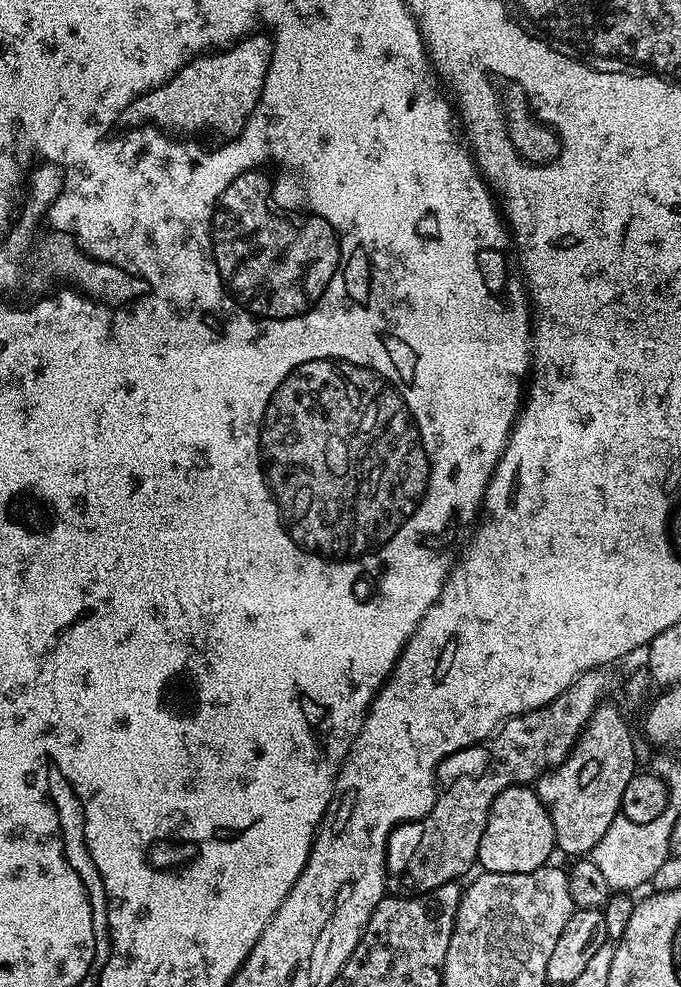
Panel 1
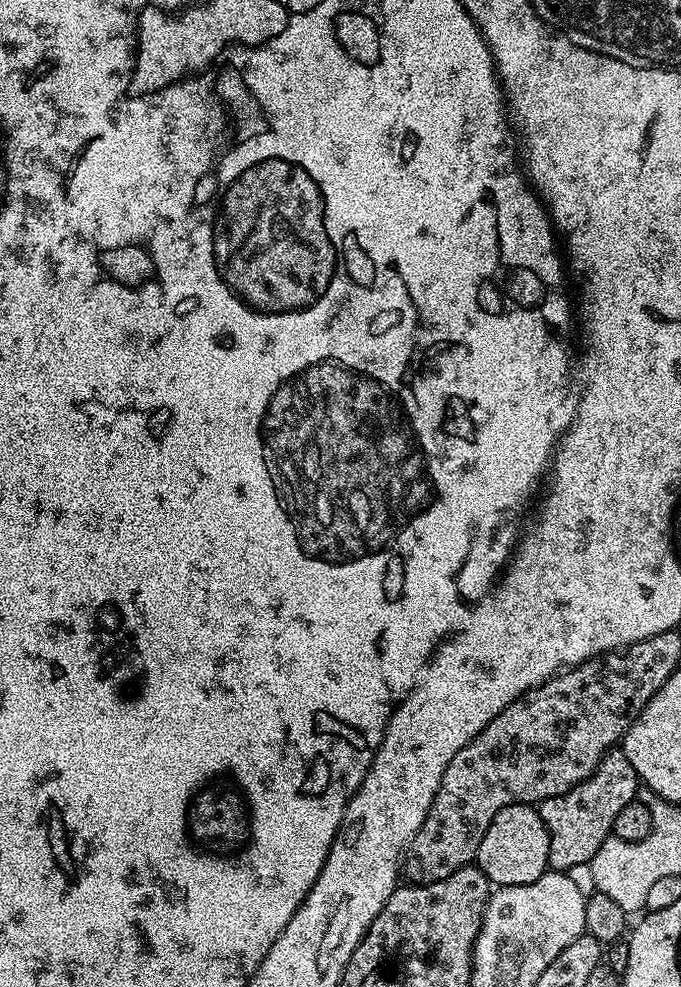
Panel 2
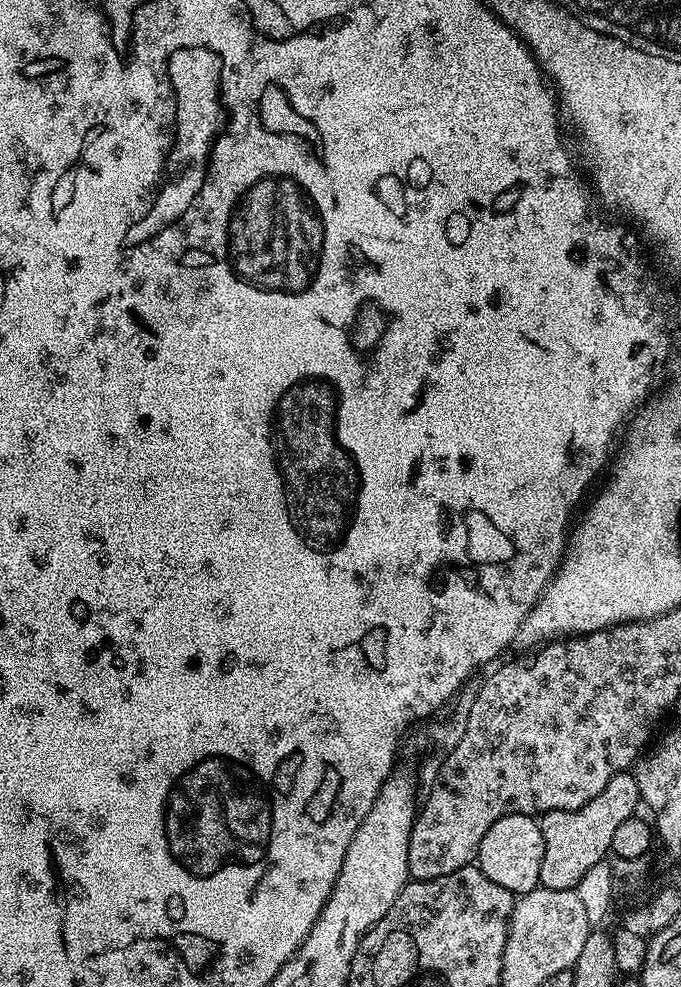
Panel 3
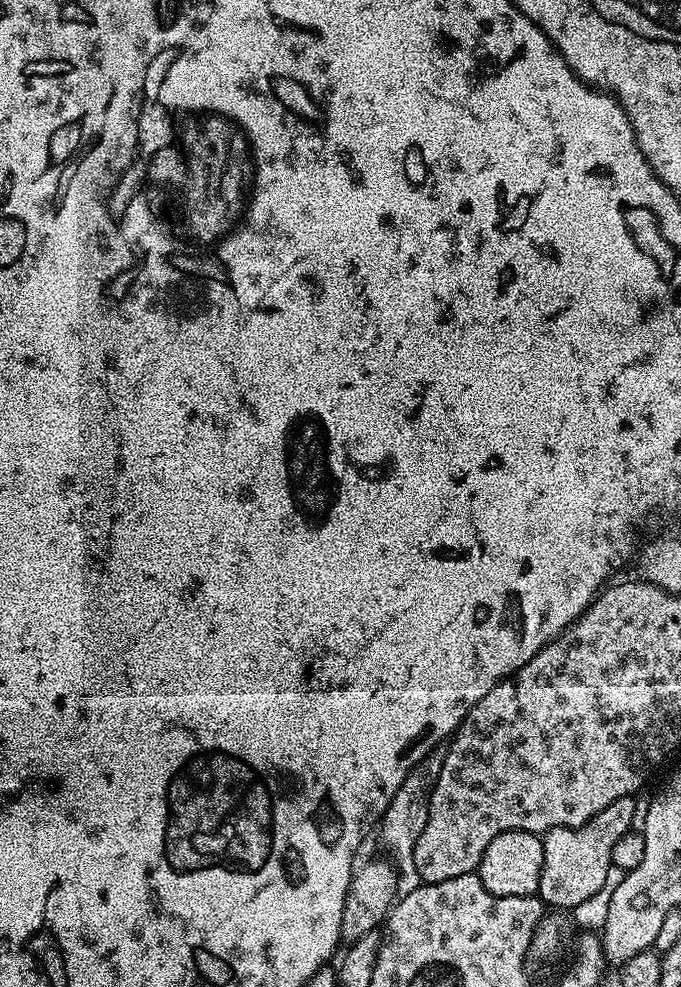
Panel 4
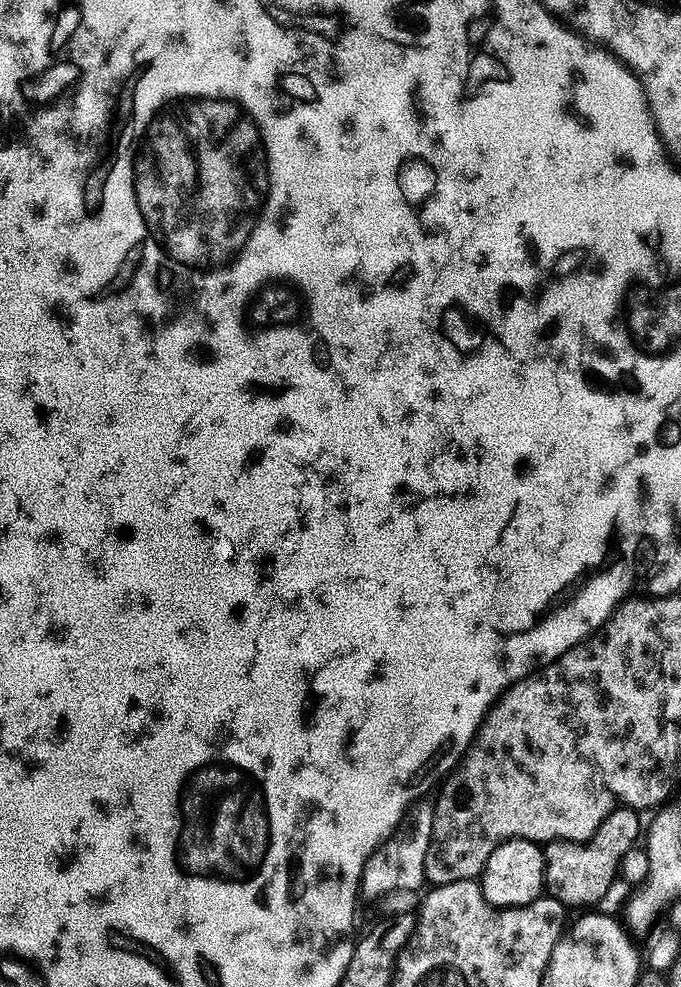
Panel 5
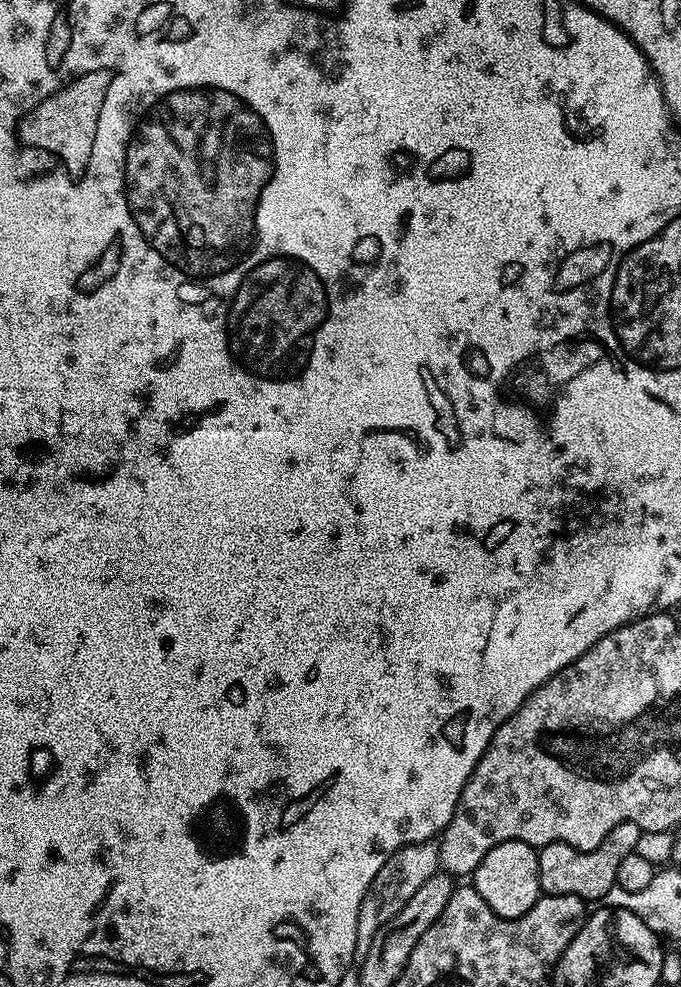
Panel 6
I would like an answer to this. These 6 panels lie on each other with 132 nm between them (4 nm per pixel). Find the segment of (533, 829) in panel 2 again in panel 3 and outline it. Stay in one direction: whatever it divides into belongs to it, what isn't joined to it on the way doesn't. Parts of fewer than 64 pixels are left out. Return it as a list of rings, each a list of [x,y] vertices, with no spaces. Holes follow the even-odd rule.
[[[505,814],[486,830],[476,855],[478,866],[490,882],[498,882],[513,894],[532,892],[540,882],[540,867],[542,866],[542,830],[537,817],[526,814]]]

